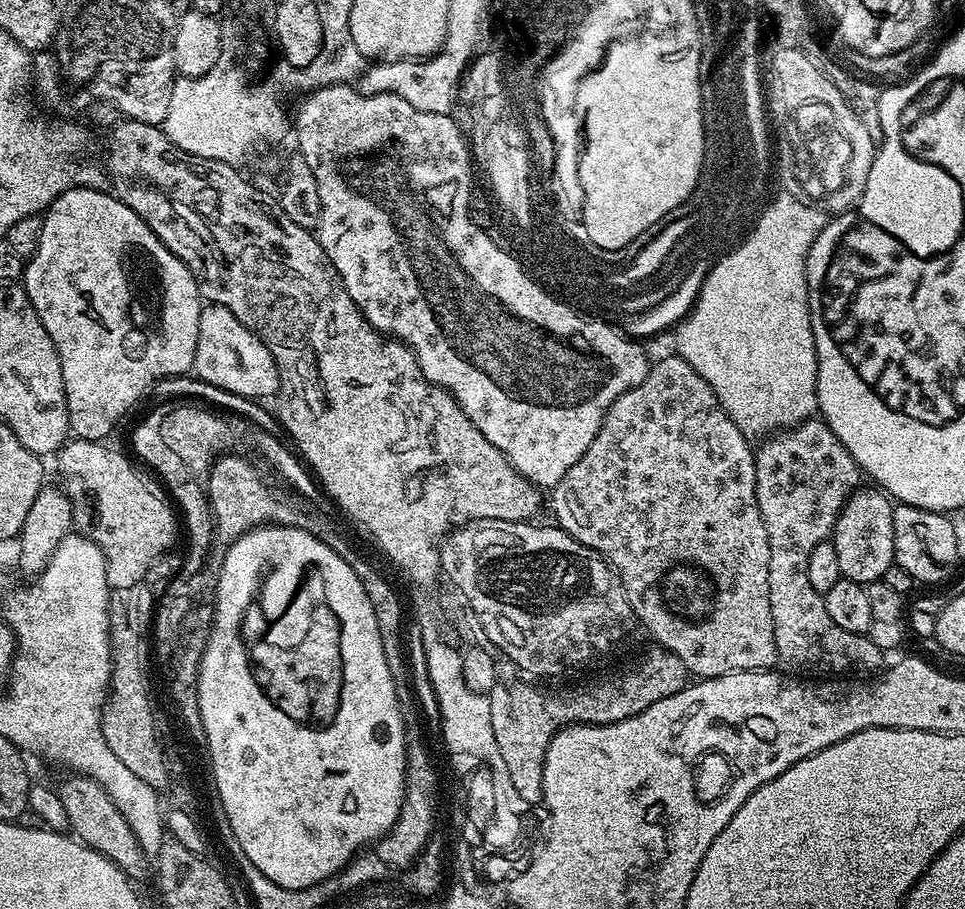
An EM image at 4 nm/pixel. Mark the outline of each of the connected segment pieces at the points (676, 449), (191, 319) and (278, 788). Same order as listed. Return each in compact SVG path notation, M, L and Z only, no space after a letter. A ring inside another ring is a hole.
M677 354L664 356L648 369L646 378L638 386L626 390L622 398L610 406L604 415L602 426L590 442L590 450L586 457L562 474L562 478L550 490L552 496L552 512L556 515L555 523L566 534L573 536L582 546L599 552L620 576L625 588L626 598L632 607L632 615L637 621L644 623L644 628L657 640L659 647L666 652L673 652L682 658L685 668L696 678L725 676L731 672L762 672L777 667L778 657L774 642L774 622L770 618L770 542L766 538L766 526L762 522L762 514L758 510L756 497L756 457L749 437L722 410L714 390ZM616 492L636 492L636 504L616 504Z
M74 188L63 192L51 204L42 216L42 238L38 238L38 250L24 265L24 292L30 298L38 318L42 318L42 326L46 326L46 334L54 342L58 350L58 358L62 362L62 382L66 386L66 406L68 407L68 427L79 439L103 441L116 428L116 423L135 406L140 395L146 393L154 384L172 376L183 376L193 371L198 346L198 318L202 307L200 287L192 277L192 272L169 248L150 230L150 226L130 206L117 200L115 195L98 188Z
M269 523L267 526L252 528L244 536L239 536L228 548L225 554L225 560L221 564L220 576L217 578L215 612L213 614L212 631L209 634L208 645L202 654L199 672L197 674L198 706L201 707L201 724L204 727L203 743L208 743L208 756L210 761L211 778L217 784L217 793L220 795L222 808L225 810L225 816L229 820L230 830L237 840L250 862L262 870L270 882L274 882L283 888L290 890L302 890L315 884L321 884L323 880L329 880L331 876L341 872L353 856L357 855L365 846L375 845L377 840L382 839L384 835L394 826L394 822L400 813L400 807L404 801L404 785L406 783L406 741L404 739L404 715L400 713L400 703L396 697L396 687L394 678L390 674L390 666L386 666L386 654L382 646L382 634L378 626L378 618L358 574L346 563L331 546L326 545L319 537L313 536L306 529L294 528L286 524Z

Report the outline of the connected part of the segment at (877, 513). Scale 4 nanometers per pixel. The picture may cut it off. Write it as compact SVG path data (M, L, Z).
M857 490L849 496L844 509L836 520L830 542L838 550L838 566L843 579L853 580L862 585L883 581L886 570L896 559L894 554L893 501L883 491L864 492Z

